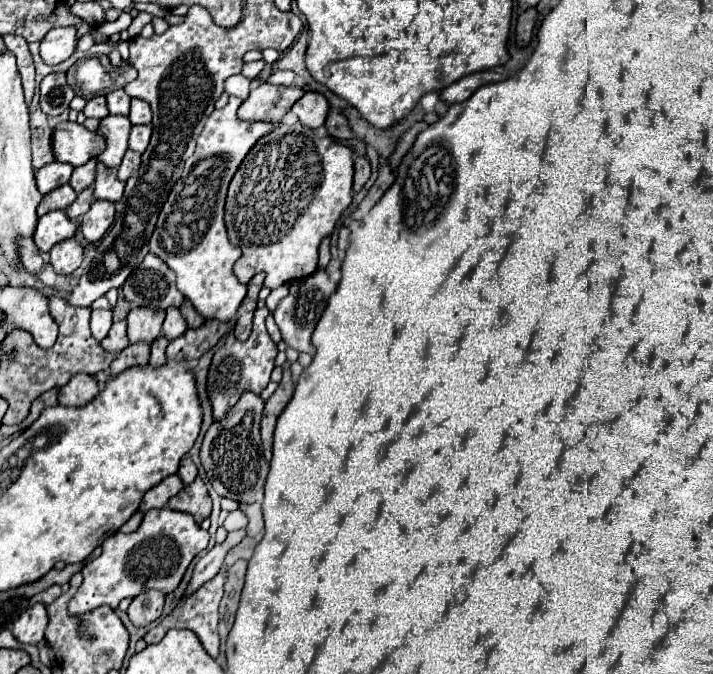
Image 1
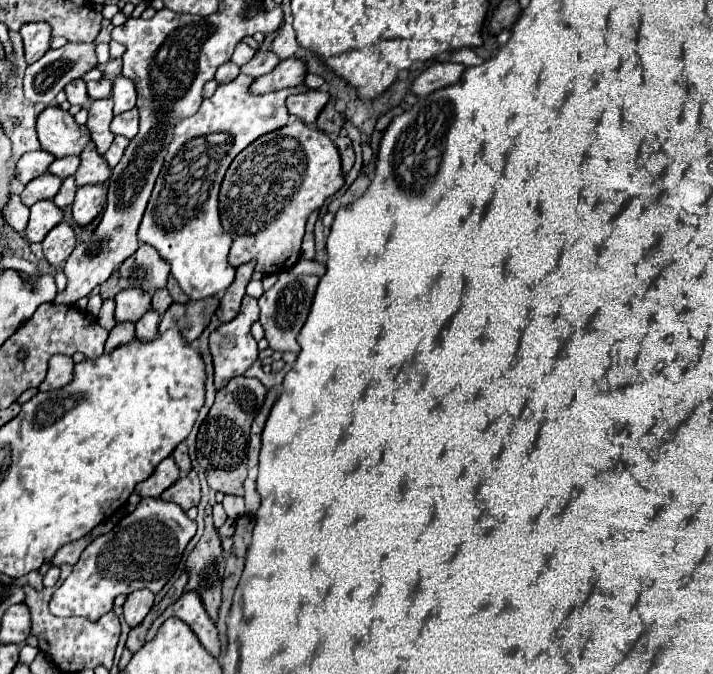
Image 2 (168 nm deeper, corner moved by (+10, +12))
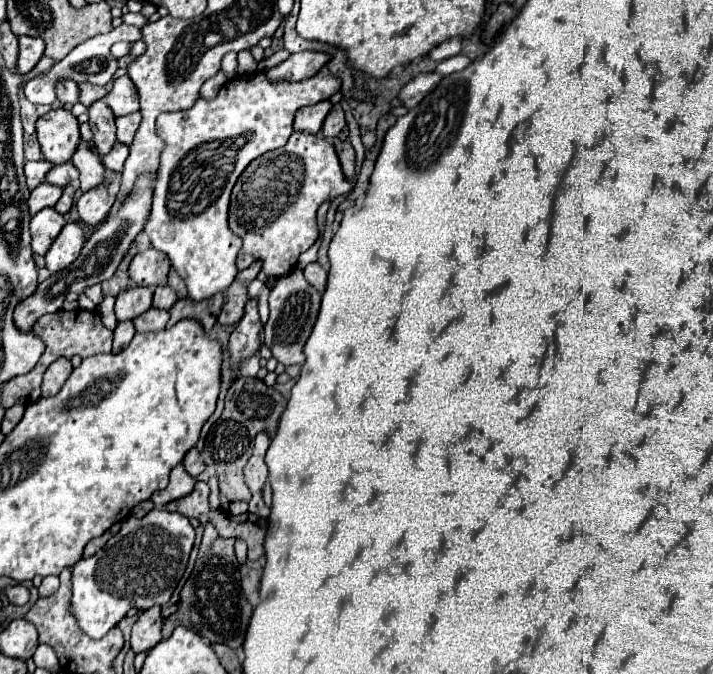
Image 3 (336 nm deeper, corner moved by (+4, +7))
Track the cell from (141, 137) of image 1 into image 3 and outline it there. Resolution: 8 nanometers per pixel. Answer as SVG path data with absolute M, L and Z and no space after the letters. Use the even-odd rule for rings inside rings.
M132 113L132 115L122 115L116 119L116 139L124 145L130 145L134 139L134 133L140 125L140 113Z

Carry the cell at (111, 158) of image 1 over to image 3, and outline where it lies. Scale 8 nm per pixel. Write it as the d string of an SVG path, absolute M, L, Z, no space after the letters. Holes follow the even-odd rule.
M94 101L88 107L88 123L94 133L94 145L100 151L100 155L106 155L112 145L116 143L116 125L114 125L114 115L110 107L106 107L106 101Z

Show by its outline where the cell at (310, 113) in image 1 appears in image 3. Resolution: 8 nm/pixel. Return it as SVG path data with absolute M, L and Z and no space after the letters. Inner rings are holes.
M322 101L322 103L316 103L312 107L298 109L296 119L294 119L294 129L304 131L304 133L318 133L322 123L324 123L324 117L328 115L330 109L332 109L330 101Z

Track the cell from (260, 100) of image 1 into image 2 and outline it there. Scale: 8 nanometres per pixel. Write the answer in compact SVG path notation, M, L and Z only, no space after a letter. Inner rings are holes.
M282 60L270 74L264 74L256 78L250 84L252 94L266 94L280 88L294 88L302 84L306 76L306 68L300 60Z

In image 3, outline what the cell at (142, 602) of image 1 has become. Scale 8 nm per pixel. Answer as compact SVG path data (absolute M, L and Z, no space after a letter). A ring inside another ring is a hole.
M152 607L140 615L140 619L132 627L132 641L130 641L132 651L136 655L150 651L156 643L160 643L162 623L164 623L164 619L160 615L160 607Z

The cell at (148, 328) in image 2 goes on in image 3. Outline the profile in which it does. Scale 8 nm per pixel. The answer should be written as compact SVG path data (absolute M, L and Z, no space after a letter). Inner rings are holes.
M150 307L146 313L138 315L134 321L134 327L138 333L148 333L148 331L162 331L168 323L168 311L154 309Z

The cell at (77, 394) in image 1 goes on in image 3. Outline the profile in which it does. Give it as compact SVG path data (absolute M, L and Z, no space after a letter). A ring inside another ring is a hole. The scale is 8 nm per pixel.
M56 359L44 373L44 381L42 381L42 397L50 397L56 395L62 385L66 383L66 379L72 373L72 363L70 359Z

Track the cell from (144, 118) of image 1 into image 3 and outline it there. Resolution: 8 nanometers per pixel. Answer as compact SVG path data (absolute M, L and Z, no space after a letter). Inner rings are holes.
M118 77L112 83L112 89L108 91L108 95L104 97L106 105L112 109L112 113L116 117L128 115L138 111L138 93L134 83L130 81L130 77Z

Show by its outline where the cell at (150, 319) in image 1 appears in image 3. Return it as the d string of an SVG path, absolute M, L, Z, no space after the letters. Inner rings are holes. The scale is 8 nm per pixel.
M130 287L122 291L116 297L116 319L118 321L128 321L152 307L152 289L150 287Z

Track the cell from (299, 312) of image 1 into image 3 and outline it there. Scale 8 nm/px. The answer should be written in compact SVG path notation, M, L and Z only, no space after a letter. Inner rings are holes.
M294 269L292 273L278 279L268 295L270 303L270 319L264 325L264 343L272 351L274 359L282 365L302 365L304 363L304 343L308 341L312 327L320 309L320 293L304 279L302 269Z

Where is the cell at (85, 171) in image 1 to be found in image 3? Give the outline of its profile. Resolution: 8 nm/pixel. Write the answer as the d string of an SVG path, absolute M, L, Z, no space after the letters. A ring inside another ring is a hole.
M62 163L62 165L54 165L48 173L46 173L46 181L58 187L66 187L68 183L76 183L78 181L78 169L74 169L72 163Z

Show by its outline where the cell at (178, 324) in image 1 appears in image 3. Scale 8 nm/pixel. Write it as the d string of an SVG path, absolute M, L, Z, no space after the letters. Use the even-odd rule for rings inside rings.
M160 285L160 287L156 287L156 291L154 291L154 307L158 307L158 309L170 309L172 305L174 305L174 301L176 301L178 297L176 297L176 293L174 293L174 289L172 287L168 287L168 285Z

